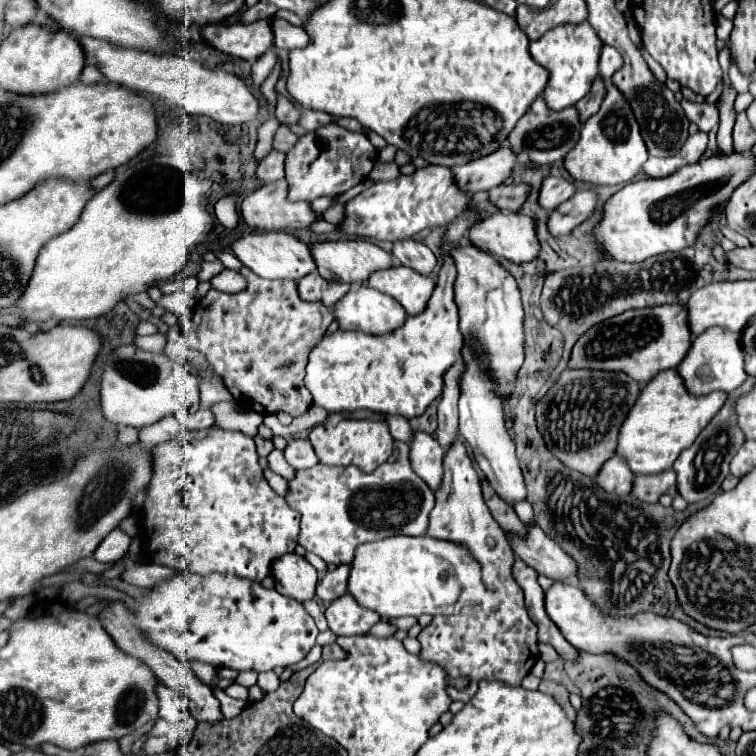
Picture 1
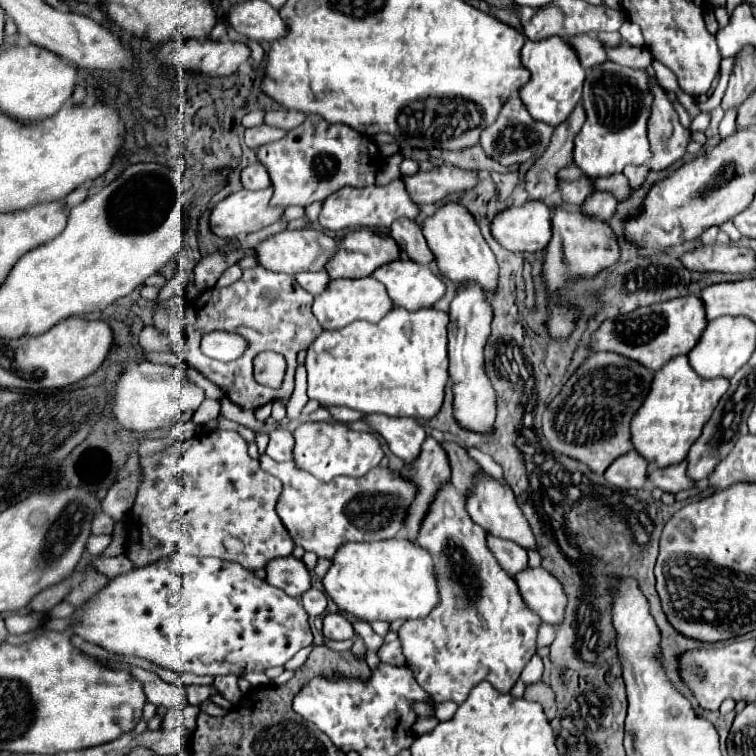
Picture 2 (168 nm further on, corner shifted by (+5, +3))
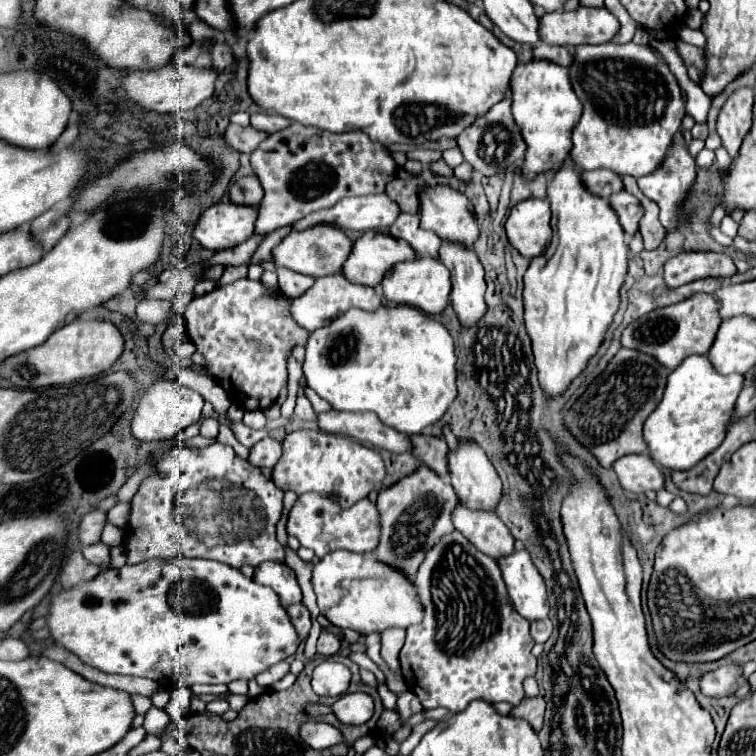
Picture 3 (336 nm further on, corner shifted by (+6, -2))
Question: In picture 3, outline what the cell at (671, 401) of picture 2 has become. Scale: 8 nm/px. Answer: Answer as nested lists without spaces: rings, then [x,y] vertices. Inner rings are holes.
[[[705,355],[687,357],[667,377],[667,387],[657,409],[647,417],[643,437],[649,455],[665,469],[691,469],[725,439],[725,421],[729,421],[737,393],[743,385],[741,375],[717,375]]]

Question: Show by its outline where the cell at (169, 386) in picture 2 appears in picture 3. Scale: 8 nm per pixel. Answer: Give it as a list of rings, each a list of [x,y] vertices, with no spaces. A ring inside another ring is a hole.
[[[159,379],[141,393],[139,405],[137,405],[133,419],[131,419],[131,433],[139,441],[171,439],[171,437],[179,435],[183,429],[187,429],[189,425],[193,425],[201,419],[203,403],[205,401],[197,391],[183,387],[179,381]]]

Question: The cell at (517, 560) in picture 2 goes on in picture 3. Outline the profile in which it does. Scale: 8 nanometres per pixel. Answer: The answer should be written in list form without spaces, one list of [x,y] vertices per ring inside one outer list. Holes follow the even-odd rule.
[[[457,505],[453,511],[453,523],[455,529],[461,531],[479,551],[493,559],[507,557],[515,551],[513,535],[495,513],[471,513],[471,509]]]

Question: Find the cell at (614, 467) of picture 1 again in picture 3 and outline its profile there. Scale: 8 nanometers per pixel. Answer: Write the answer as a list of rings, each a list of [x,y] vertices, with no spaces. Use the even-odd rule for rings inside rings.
[[[625,455],[613,463],[613,469],[621,487],[631,493],[645,493],[649,489],[659,491],[665,481],[649,455]]]

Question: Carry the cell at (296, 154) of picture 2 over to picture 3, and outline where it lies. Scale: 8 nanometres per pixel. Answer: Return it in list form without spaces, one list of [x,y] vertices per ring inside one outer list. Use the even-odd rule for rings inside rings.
[[[297,121],[291,123],[291,127],[269,135],[251,153],[251,167],[265,189],[255,225],[255,231],[261,235],[291,225],[317,209],[335,205],[343,197],[381,193],[397,173],[397,165],[387,147],[369,141],[365,133],[349,131],[323,137],[323,131],[317,127],[305,127]],[[315,135],[321,137],[321,141],[317,141],[319,147],[309,147],[313,145],[309,139]]]

